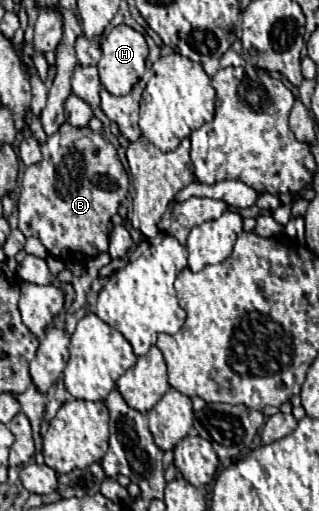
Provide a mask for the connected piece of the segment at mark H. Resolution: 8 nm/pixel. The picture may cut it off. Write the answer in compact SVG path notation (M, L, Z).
M118 25L104 39L104 55L98 63L100 81L112 95L126 95L146 70L148 45L142 33Z

